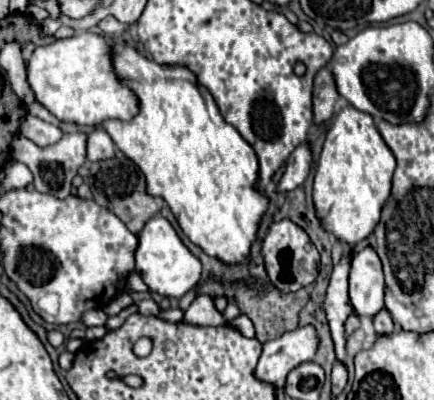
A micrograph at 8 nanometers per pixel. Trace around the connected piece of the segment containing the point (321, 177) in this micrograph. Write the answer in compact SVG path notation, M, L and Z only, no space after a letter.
M350 105L340 109L326 133L314 177L314 205L322 227L332 231L344 245L366 239L380 221L380 209L390 195L396 159L384 143L374 119Z

